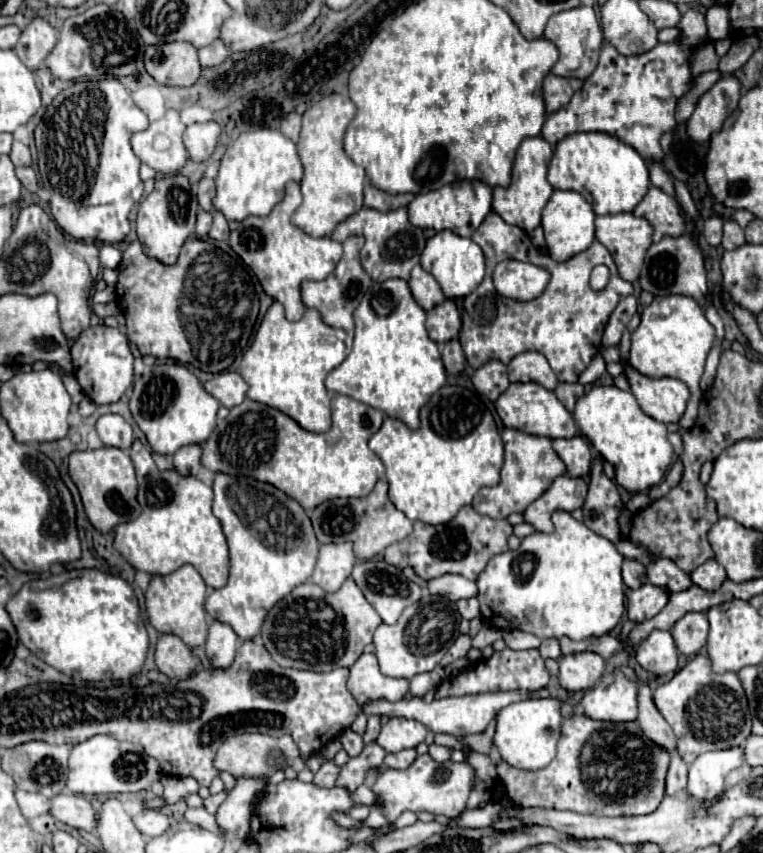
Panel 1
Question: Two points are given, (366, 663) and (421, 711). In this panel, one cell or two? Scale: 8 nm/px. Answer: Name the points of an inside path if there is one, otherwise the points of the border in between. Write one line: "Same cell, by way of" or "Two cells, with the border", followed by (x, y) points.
Two cells, with the border (360, 705), (369, 702), (369, 700), (379, 698), (386, 698), (391, 702), (396, 702), (408, 695)

